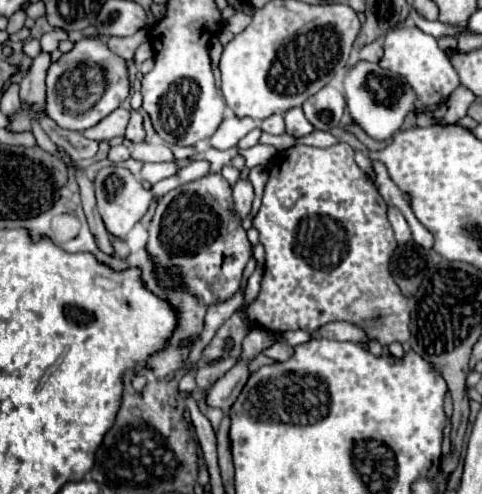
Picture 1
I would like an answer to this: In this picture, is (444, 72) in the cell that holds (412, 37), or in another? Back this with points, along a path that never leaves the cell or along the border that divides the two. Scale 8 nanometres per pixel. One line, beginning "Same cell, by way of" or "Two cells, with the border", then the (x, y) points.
Same cell, by way of (434, 52)

